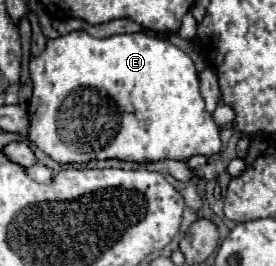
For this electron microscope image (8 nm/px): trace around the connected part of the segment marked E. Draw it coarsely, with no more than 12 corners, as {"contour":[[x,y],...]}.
{"contour":[[50,38],[28,138],[60,164],[212,156],[192,58]]}

